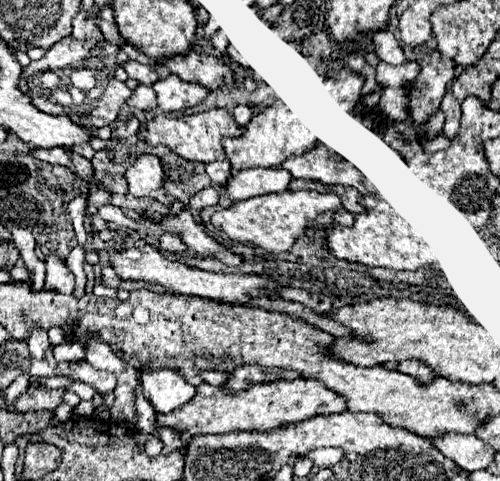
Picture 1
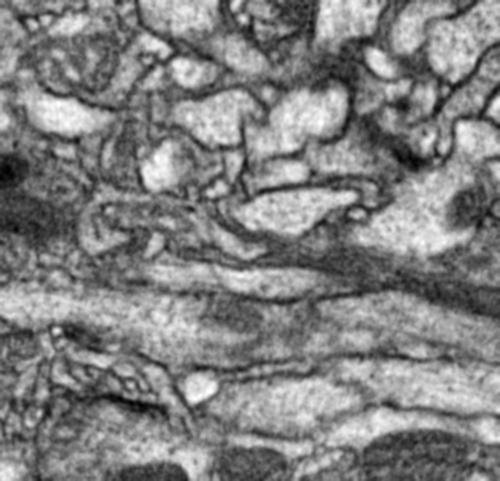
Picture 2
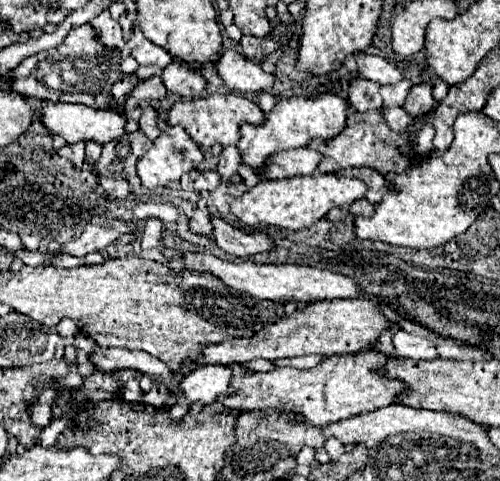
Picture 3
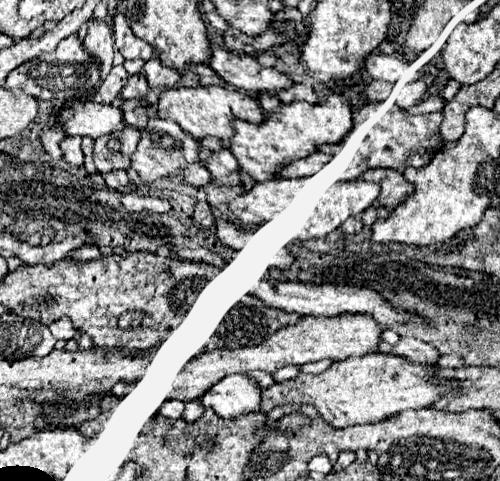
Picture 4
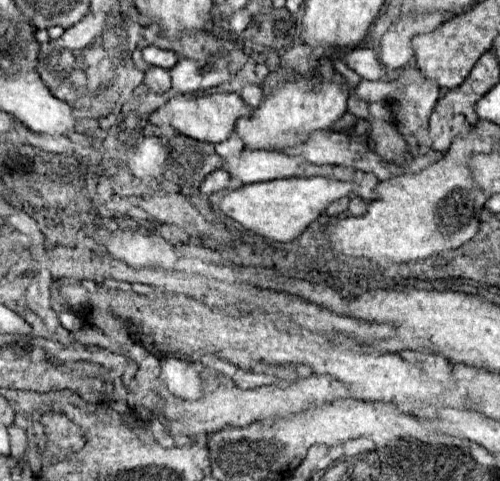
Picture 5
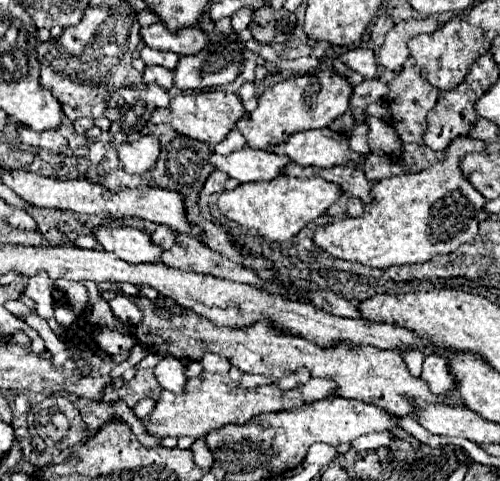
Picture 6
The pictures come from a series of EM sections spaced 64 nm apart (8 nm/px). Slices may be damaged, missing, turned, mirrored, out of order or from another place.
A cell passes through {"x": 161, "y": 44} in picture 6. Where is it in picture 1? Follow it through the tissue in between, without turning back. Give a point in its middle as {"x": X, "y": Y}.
{"x": 199, "y": 67}

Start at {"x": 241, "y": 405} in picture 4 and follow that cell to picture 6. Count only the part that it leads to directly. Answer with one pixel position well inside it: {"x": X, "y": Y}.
{"x": 170, "y": 372}

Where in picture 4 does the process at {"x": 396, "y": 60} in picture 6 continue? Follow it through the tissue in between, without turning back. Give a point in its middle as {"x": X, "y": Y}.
{"x": 426, "y": 30}

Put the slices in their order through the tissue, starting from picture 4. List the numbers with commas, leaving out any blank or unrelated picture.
4, 3, 2, 1, 5, 6

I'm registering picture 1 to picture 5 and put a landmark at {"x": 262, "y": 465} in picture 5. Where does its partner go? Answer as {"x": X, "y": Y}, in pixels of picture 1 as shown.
{"x": 240, "y": 472}

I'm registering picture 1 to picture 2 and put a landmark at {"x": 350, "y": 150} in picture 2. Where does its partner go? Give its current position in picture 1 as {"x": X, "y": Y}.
{"x": 330, "y": 159}

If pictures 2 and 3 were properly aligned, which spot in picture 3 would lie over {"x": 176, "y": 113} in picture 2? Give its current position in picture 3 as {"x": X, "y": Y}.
{"x": 172, "y": 115}

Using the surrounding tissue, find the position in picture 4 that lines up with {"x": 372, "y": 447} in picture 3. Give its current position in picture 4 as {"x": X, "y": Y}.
{"x": 381, "y": 450}

